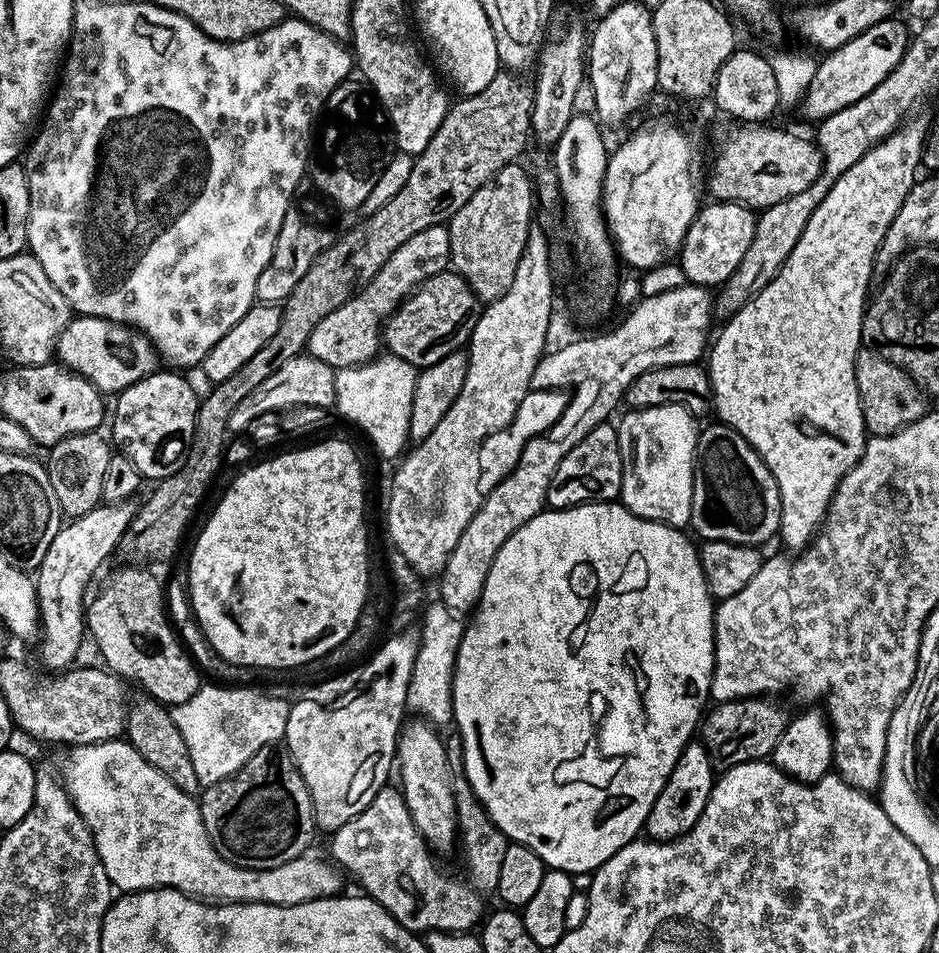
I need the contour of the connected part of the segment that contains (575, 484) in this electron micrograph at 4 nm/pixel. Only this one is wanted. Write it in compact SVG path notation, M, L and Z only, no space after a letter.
M612 422L598 424L562 458L554 470L548 483L547 507L555 510L615 501L620 496L623 477L624 459L620 453L617 425Z

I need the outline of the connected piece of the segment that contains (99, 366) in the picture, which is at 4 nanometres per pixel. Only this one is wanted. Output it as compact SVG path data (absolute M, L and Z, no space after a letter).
M77 315L69 320L56 339L55 355L59 363L89 380L101 394L119 394L158 368L157 350L143 332L97 316Z

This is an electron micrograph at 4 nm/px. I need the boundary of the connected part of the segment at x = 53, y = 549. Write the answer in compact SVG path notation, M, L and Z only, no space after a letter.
M133 499L116 503L101 503L87 512L86 515L75 517L61 528L50 542L39 568L36 570L34 583L36 586L37 611L41 629L44 628L44 644L40 648L40 660L48 670L67 670L77 663L76 654L86 638L85 603L82 602L88 582L111 554L112 550L119 547L125 533L130 530L138 511Z

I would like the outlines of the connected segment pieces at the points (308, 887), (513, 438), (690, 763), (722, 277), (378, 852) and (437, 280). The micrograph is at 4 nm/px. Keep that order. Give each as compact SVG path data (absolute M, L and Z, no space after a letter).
M127 739L77 744L69 747L67 752L62 783L78 814L92 829L98 858L117 893L177 888L188 896L225 904L301 904L341 895L345 873L328 858L319 860L313 854L305 854L273 868L239 868L237 864L222 859L206 834L197 797L178 790L178 786L174 786L166 774L154 770L154 766L150 766L150 762L146 762Z
M548 388L546 391L529 389L526 398L519 403L515 418L511 420L505 430L496 432L478 450L478 473L476 473L476 507L478 509L481 508L484 495L506 474L512 472L521 456L523 446L560 419L569 404L570 395L571 391L564 388Z
M690 742L682 750L666 786L662 786L662 794L658 794L643 831L653 840L677 840L685 836L694 822L702 818L702 810L706 810L713 783L714 769L706 746L703 742Z
M729 200L705 203L696 213L694 222L690 222L690 230L686 230L686 238L680 247L678 265L684 271L683 279L709 290L726 283L734 270L738 270L742 254L750 250L750 242L756 229L756 217L757 213L745 204L735 204Z
M396 786L378 790L378 794L374 794L374 802L366 806L362 814L331 835L329 855L345 873L352 874L360 882L361 889L408 932L472 932L486 912L480 892L495 893L498 874L502 870L502 857L510 842L502 830L494 826L478 797L471 794L465 796L465 800L463 797L456 801L456 819L463 829L468 880L444 876L443 870L432 861L434 853L422 834L418 834L418 826L414 826L404 793Z
M445 270L423 280L412 295L384 321L382 340L391 355L410 362L418 370L442 362L446 354L461 351L472 336L482 311L482 301L454 270Z

